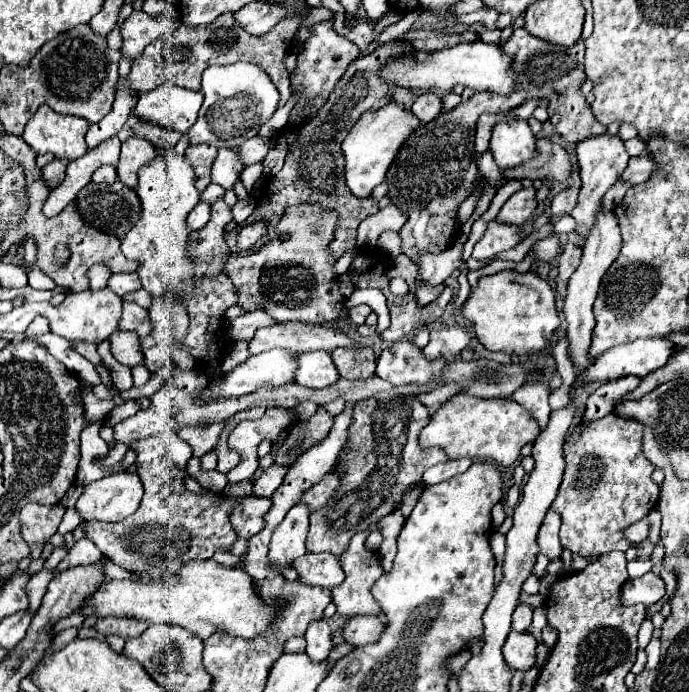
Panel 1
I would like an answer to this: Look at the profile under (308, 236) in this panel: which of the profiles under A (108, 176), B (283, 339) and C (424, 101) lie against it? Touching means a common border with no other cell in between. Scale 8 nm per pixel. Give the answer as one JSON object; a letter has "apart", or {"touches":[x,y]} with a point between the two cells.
{"A":"apart","B":{"touches":[304,322]},"C":"apart"}

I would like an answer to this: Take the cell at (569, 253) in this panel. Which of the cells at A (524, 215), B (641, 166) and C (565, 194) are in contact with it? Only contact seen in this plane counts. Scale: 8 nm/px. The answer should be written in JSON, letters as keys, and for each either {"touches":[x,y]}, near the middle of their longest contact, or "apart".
{"A":"apart","B":"apart","C":"apart"}

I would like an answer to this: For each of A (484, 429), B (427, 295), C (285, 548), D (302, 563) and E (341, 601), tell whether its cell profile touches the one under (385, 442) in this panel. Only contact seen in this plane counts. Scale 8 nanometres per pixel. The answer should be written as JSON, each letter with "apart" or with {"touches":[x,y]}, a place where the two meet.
{"A":{"touches":[430,447]},"B":"apart","C":{"touches":[308,532]},"D":{"touches":[324,551]},"E":{"touches":[350,540]}}

